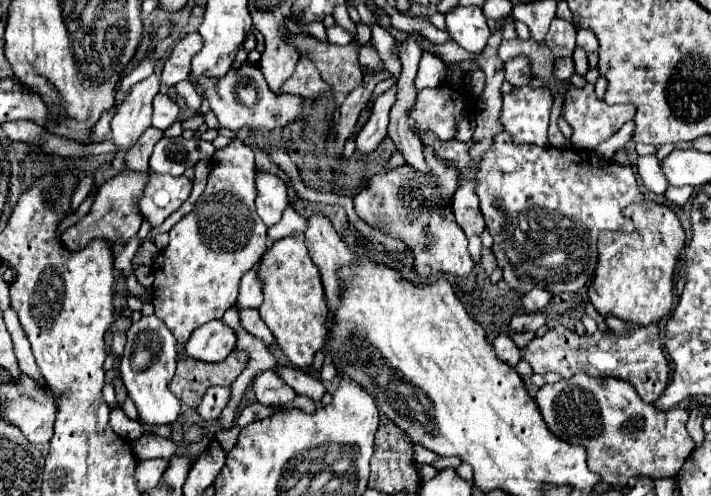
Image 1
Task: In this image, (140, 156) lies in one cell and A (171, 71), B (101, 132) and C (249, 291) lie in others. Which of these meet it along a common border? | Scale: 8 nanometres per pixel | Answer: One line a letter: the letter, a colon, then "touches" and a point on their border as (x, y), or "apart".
A: apart
B: apart
C: apart

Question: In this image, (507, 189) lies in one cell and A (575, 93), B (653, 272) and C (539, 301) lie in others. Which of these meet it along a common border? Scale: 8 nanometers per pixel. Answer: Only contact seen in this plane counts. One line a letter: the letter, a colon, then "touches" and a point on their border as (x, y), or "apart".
A: touches (582, 149)
B: touches (613, 231)
C: touches (540, 287)

